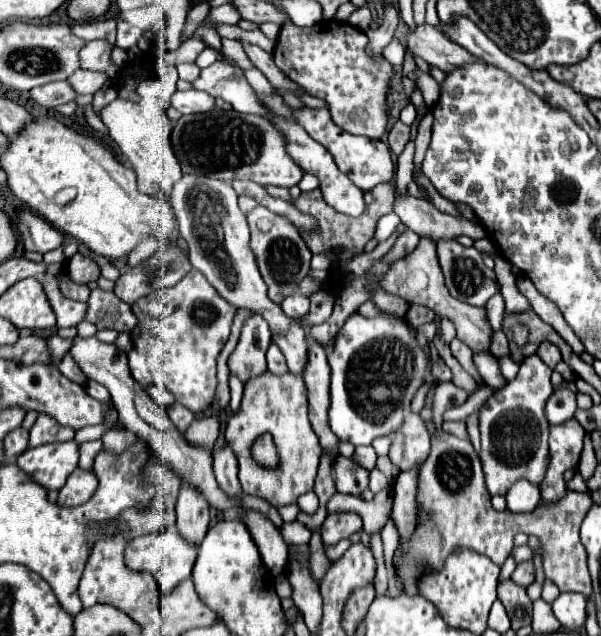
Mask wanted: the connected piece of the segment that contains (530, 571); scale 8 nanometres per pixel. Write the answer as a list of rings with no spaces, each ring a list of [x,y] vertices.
[[[525,560],[525,562],[519,562],[513,576],[511,576],[513,582],[517,582],[519,586],[529,586],[533,580],[535,580],[535,566],[533,566],[533,560]]]

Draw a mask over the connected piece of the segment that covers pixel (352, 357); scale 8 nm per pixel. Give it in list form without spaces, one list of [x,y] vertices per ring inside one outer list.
[[[381,312],[375,318],[351,314],[335,334],[329,366],[331,430],[341,442],[349,440],[359,446],[371,444],[375,436],[387,436],[399,430],[403,424],[403,406],[409,408],[415,392],[429,374],[429,354],[417,344],[417,332],[405,318],[387,312]]]

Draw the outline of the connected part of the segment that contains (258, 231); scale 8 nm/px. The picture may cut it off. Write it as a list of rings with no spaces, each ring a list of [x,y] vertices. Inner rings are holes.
[[[257,206],[247,214],[247,220],[251,228],[251,252],[255,254],[259,272],[269,288],[269,298],[281,304],[283,298],[295,294],[299,282],[309,274],[311,252],[307,250],[307,244],[303,244],[303,238],[299,238],[299,230],[287,218]]]

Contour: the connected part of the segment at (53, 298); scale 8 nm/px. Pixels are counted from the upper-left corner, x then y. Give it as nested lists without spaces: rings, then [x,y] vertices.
[[[49,264],[47,272],[43,276],[43,290],[49,298],[49,302],[53,304],[53,312],[57,316],[57,326],[65,328],[65,326],[77,326],[87,312],[87,304],[83,302],[75,302],[69,300],[61,294],[59,290],[59,276],[63,274],[63,264]]]

